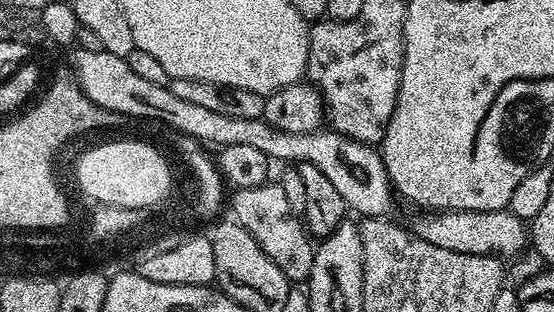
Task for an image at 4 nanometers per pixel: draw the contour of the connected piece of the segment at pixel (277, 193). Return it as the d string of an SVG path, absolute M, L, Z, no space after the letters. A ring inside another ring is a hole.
M268 182L252 188L237 188L229 196L229 212L237 223L273 258L273 263L281 269L281 274L292 282L305 282L313 270L316 245L309 235L302 219L289 207L285 190L277 182ZM231 208L231 212L230 212Z

